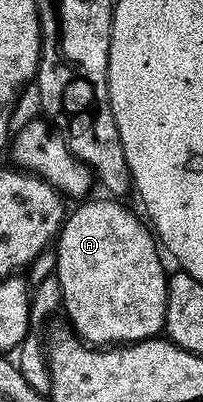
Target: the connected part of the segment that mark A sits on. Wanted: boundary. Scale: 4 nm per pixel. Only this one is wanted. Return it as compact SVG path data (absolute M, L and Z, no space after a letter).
M92 200L77 204L80 206L65 216L54 242L54 274L61 284L63 312L68 312L75 336L93 347L155 338L164 328L169 278L160 262L157 238L120 202L123 200Z

